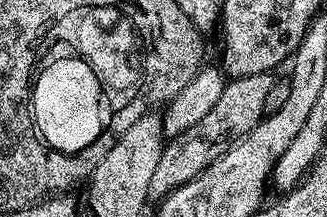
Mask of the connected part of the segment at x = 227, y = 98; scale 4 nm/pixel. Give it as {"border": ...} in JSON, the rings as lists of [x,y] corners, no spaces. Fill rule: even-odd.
{"border":[[[272,73],[248,74],[242,78],[226,81],[223,94],[214,105],[211,112],[203,120],[188,128],[185,132],[168,139],[161,149],[159,164],[151,175],[149,197],[160,200],[169,197],[169,193],[199,176],[203,168],[210,166],[227,148],[231,142],[247,136],[255,124],[259,124],[265,117],[267,96],[271,93],[271,84],[275,78]]]}

